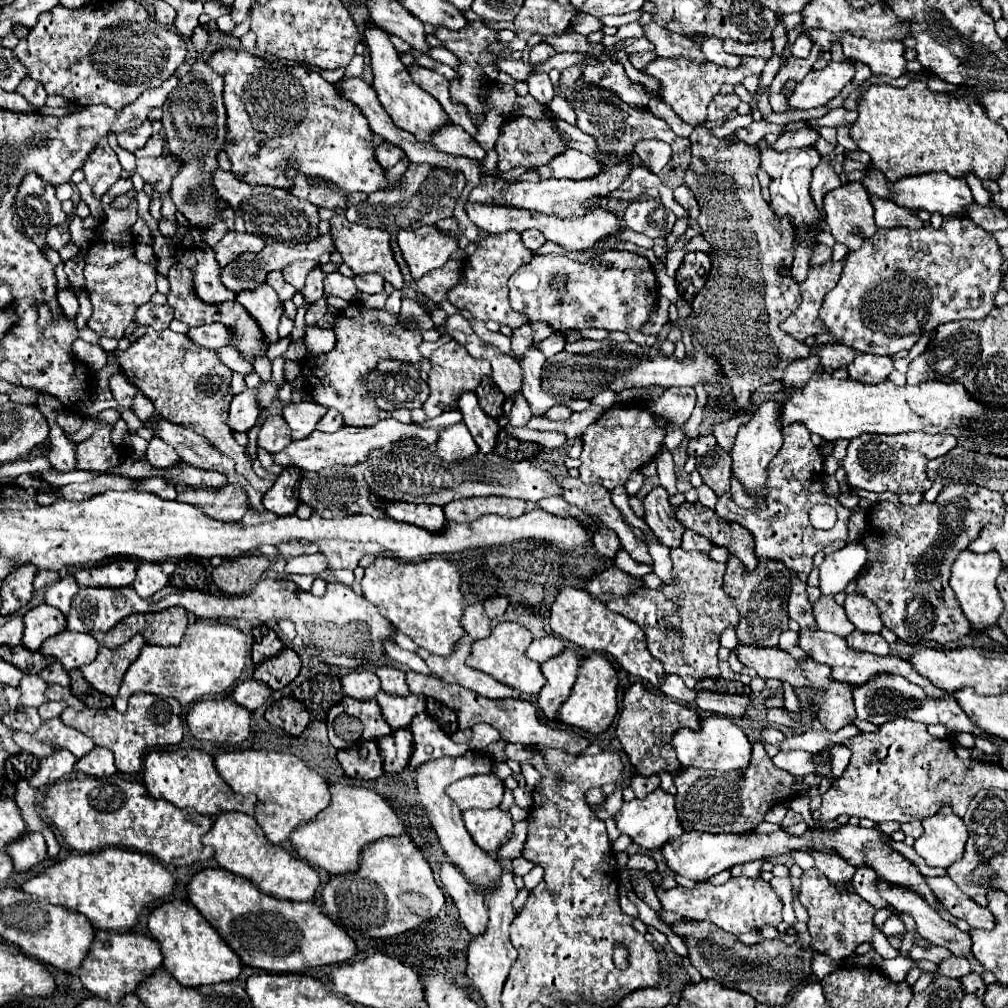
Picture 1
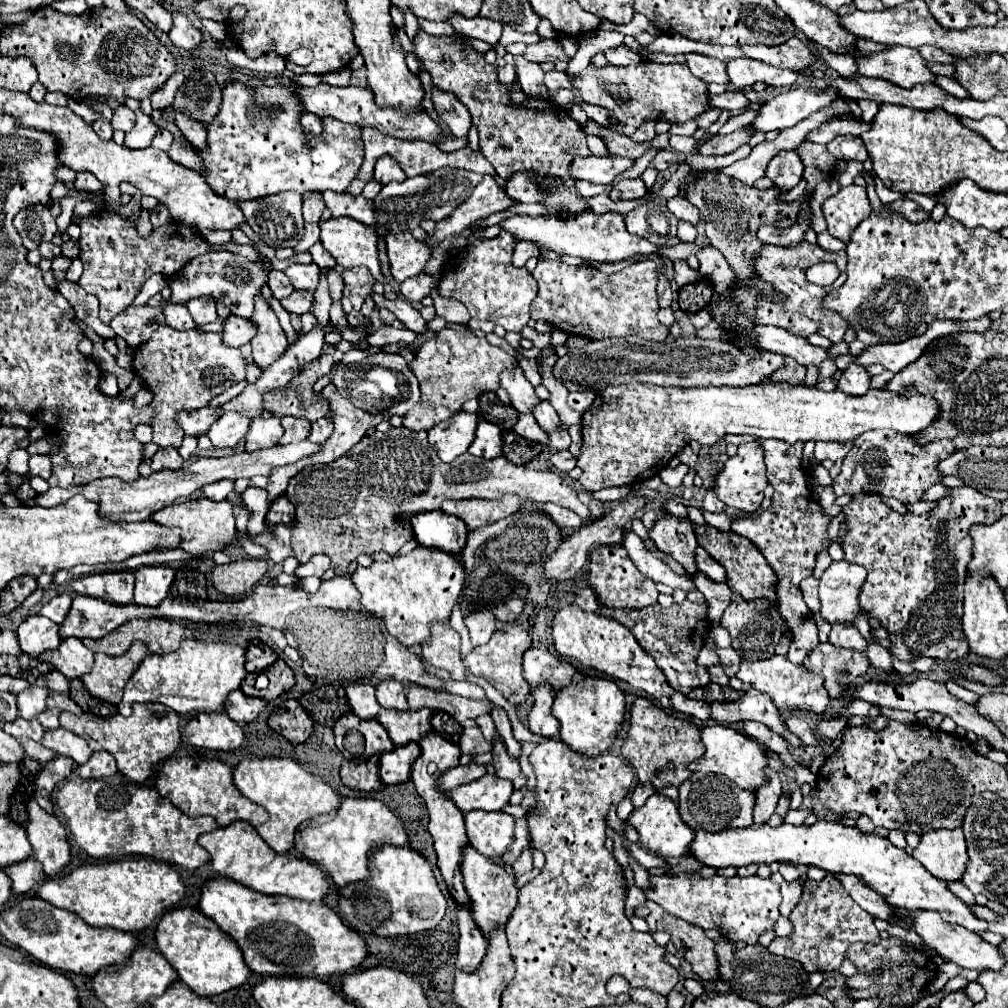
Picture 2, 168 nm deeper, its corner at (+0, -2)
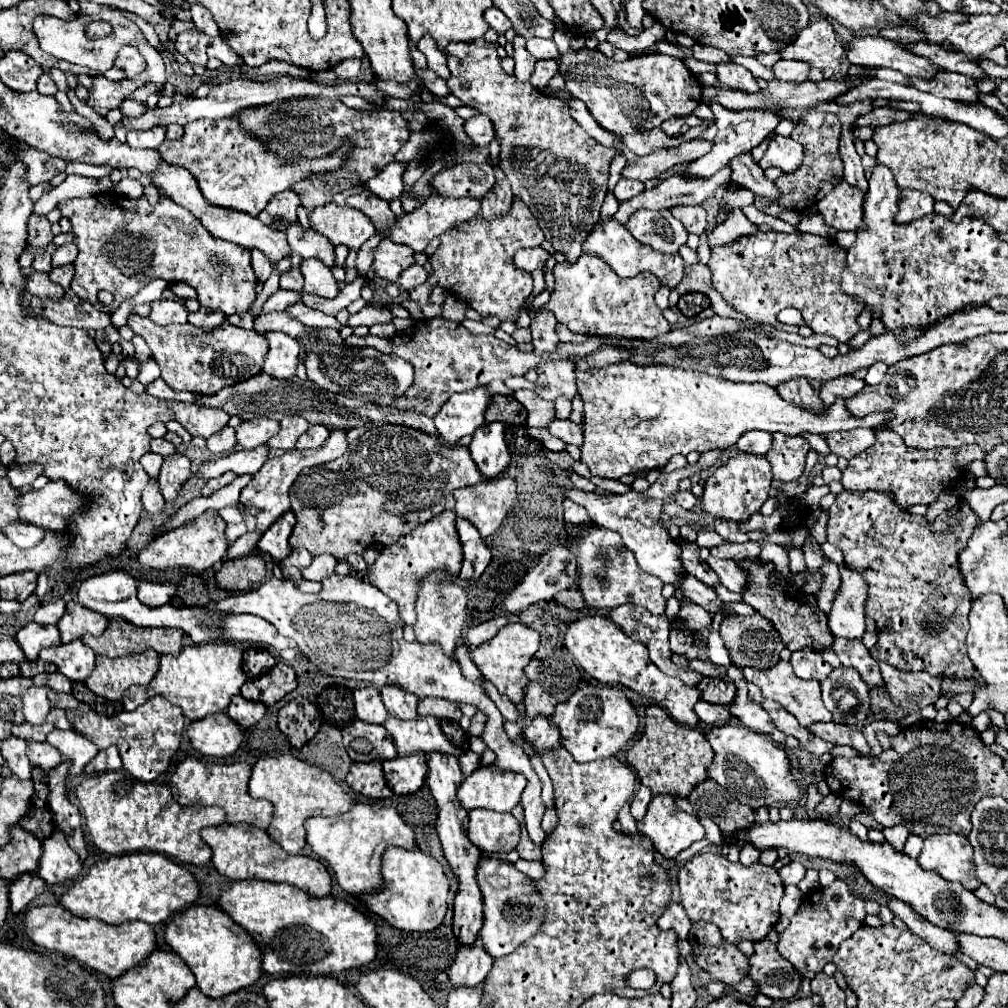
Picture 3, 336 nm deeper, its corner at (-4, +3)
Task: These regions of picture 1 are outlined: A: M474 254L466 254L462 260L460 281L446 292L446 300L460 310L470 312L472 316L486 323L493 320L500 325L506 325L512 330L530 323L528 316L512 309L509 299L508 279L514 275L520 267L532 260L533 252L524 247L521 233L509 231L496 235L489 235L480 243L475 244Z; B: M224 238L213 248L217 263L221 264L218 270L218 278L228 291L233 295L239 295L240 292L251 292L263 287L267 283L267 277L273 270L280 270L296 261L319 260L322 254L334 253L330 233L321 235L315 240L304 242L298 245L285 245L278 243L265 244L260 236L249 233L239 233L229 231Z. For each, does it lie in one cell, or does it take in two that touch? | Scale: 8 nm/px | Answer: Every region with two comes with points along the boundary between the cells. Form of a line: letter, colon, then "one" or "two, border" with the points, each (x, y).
A: one
B: two, border (265, 244), (256, 252), (242, 252), (222, 266)

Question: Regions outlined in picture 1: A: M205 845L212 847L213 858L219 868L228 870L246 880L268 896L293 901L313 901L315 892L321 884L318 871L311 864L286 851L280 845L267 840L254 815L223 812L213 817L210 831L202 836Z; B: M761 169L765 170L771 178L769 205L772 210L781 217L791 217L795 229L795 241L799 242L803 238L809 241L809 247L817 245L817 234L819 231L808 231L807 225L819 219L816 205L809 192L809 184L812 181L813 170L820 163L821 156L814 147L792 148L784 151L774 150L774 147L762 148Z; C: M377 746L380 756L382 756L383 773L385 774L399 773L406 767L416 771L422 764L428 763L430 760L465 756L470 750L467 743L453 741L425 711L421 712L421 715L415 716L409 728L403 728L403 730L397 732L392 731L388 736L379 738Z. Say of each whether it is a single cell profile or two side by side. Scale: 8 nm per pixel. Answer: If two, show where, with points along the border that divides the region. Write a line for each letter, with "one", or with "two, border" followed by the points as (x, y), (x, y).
A: one
B: one
C: two, border (409, 728), (412, 736), (409, 766)

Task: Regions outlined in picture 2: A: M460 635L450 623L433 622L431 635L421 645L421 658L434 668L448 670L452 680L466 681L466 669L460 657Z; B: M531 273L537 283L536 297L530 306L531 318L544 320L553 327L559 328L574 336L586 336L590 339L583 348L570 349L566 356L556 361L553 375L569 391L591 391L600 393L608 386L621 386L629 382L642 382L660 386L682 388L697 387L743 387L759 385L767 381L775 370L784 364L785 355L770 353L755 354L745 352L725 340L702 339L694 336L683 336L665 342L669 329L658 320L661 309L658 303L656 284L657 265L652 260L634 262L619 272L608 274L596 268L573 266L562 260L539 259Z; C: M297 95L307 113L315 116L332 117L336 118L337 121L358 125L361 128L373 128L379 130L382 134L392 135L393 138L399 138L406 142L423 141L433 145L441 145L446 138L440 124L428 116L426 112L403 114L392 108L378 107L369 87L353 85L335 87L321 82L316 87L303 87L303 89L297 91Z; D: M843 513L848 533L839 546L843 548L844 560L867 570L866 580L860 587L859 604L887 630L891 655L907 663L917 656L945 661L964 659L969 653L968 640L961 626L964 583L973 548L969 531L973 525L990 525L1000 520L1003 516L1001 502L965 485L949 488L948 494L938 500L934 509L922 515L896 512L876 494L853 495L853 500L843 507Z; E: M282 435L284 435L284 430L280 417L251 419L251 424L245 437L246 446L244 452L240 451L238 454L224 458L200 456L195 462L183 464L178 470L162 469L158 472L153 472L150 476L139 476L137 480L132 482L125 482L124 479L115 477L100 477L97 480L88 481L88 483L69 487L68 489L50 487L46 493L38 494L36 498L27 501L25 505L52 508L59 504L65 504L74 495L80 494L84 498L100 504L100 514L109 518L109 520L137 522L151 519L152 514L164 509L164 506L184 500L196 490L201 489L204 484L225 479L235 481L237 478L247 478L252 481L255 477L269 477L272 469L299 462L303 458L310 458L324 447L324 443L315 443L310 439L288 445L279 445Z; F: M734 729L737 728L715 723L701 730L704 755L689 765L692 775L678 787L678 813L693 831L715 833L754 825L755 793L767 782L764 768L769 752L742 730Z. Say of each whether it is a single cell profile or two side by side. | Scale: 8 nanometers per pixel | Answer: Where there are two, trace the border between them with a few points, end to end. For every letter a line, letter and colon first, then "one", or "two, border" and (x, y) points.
A: one
B: two, border (590, 341), (592, 339), (599, 340), (627, 335), (664, 341)
C: one
D: one
E: two, border (278, 445), (261, 448), (245, 451)
F: two, border (692, 771), (718, 773), (754, 793)

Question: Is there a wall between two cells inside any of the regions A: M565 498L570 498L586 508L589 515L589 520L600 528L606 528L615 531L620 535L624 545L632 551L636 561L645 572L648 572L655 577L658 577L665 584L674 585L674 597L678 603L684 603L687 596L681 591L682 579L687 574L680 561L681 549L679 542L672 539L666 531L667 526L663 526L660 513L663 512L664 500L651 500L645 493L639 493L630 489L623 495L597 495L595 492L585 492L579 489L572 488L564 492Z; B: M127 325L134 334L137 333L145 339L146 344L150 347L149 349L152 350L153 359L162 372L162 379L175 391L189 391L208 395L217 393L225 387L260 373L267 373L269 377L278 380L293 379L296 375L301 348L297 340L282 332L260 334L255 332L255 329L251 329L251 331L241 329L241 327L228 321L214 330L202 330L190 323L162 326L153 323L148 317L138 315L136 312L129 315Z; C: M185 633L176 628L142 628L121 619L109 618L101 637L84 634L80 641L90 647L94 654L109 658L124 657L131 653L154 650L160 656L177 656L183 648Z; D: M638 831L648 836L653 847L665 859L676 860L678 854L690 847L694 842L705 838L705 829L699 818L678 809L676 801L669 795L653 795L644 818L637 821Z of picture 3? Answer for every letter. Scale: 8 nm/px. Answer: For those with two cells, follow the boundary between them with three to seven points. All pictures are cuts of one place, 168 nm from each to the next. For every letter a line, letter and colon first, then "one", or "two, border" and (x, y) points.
A: one
B: two, border (265, 334), (268, 350), (264, 355), (263, 372)
C: one
D: one

